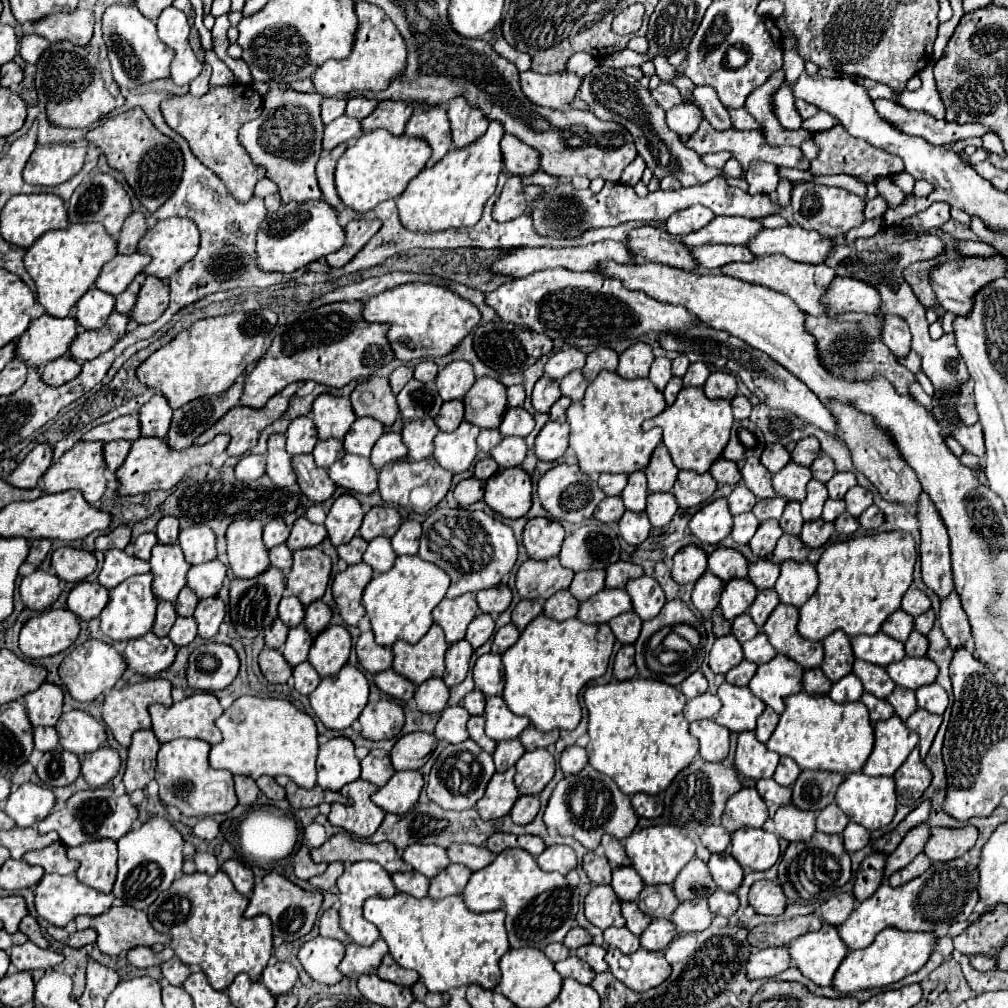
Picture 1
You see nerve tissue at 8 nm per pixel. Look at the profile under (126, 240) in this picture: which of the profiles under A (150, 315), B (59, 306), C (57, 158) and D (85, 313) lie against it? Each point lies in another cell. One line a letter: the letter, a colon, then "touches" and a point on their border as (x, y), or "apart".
A: apart
B: touches (115, 246)
C: apart
D: apart

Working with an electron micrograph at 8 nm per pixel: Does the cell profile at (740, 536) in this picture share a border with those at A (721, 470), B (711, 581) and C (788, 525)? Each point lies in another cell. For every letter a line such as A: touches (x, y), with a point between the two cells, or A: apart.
A: apart
B: apart
C: apart

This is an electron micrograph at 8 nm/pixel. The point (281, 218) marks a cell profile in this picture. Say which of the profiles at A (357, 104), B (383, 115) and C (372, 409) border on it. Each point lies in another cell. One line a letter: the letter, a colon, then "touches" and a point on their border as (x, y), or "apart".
A: apart
B: apart
C: apart

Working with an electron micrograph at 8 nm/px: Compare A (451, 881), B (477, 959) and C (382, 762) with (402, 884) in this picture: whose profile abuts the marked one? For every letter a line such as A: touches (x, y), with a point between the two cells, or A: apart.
A: touches (428, 886)
B: touches (412, 895)
C: apart

